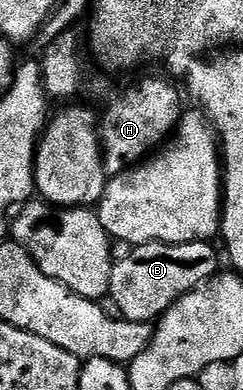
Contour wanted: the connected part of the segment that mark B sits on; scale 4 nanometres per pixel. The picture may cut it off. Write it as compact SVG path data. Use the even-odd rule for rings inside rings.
M194 240L188 244L148 242L132 247L129 258L114 261L109 286L113 302L121 309L122 319L138 324L151 324L210 276L220 271L219 256L214 243Z

